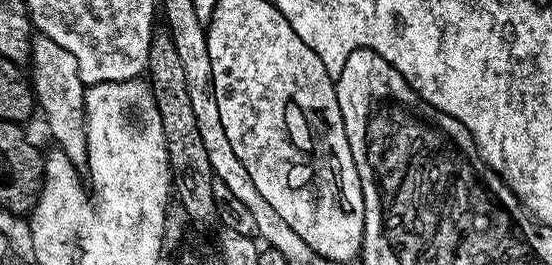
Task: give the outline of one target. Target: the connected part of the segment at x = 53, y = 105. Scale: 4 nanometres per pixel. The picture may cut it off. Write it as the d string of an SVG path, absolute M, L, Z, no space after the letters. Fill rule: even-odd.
M36 34L31 41L29 78L35 93L38 110L41 115L43 111L44 117L47 118L47 127L51 130L52 137L63 146L60 147L62 154L67 155L71 164L77 169L86 168L89 160L87 158L87 118L83 112L85 109L85 84L83 84L81 77L77 73L77 60L73 58L73 53L69 53L69 49L61 49L61 45L57 45L57 41L53 41L44 35Z

